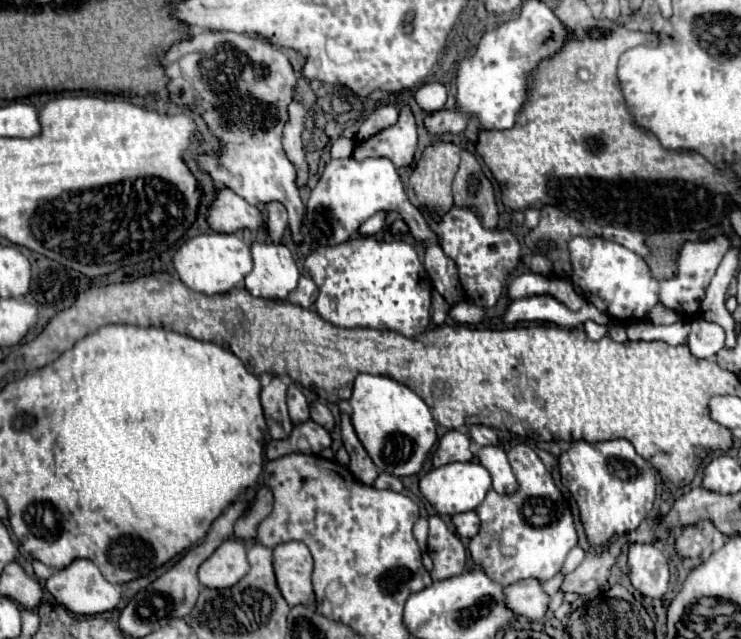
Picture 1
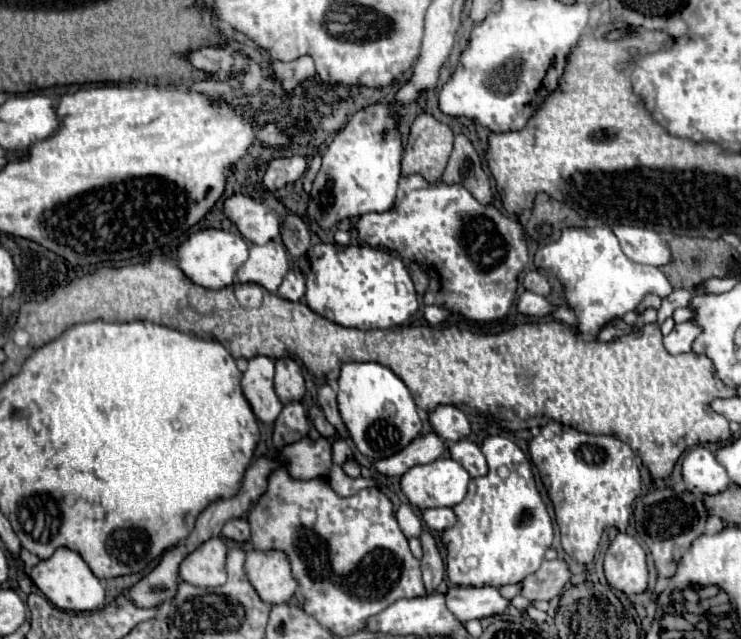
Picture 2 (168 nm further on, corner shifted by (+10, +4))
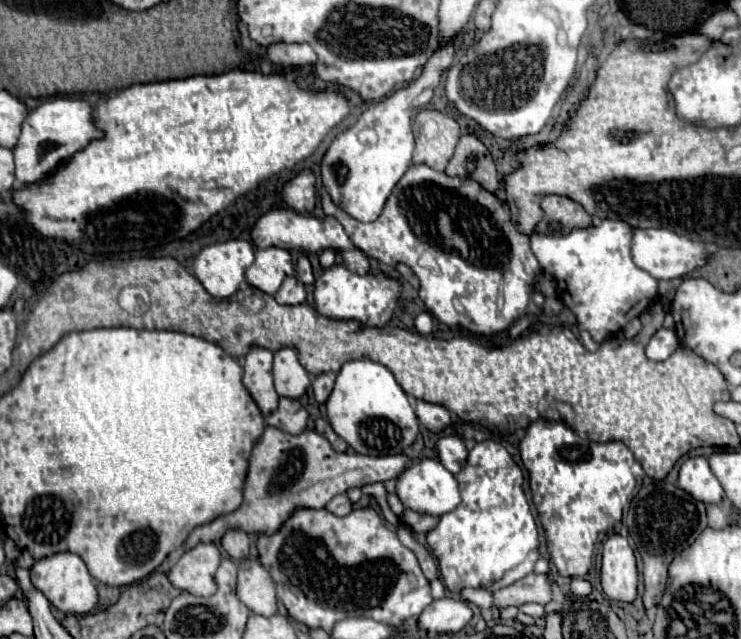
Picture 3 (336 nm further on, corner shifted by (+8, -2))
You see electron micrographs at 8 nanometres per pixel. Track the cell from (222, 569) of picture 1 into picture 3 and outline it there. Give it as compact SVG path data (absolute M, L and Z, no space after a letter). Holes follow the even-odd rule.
M200 543L196 549L184 553L170 571L170 581L192 595L212 595L216 591L216 569L220 565L220 551L214 543Z

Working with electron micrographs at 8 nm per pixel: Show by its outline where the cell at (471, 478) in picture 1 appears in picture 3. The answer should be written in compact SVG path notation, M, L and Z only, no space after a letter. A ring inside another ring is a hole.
M434 459L414 461L412 469L406 469L398 477L396 493L398 493L398 497L400 497L400 501L404 503L406 509L412 509L412 511L418 511L418 513L428 513L428 515L434 515L434 517L440 517L440 515L456 509L462 503L456 477L440 461L434 461Z

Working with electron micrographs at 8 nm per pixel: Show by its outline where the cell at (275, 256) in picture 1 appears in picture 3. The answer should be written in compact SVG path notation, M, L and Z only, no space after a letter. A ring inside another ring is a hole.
M268 247L268 249L256 251L254 263L244 273L246 281L252 287L268 295L274 295L284 283L284 279L290 275L294 275L292 255L280 247Z

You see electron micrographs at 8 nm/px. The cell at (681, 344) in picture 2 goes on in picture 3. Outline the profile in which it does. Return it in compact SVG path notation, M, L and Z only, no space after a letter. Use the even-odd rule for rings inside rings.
M662 327L660 331L654 333L650 343L646 345L646 357L652 361L664 361L668 359L676 349L680 347L680 339L674 329Z

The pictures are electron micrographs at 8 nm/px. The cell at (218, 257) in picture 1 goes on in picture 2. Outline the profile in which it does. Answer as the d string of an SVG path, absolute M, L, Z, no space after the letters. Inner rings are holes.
M204 229L188 237L186 243L178 249L180 269L196 283L206 289L224 289L232 285L238 267L248 259L248 243L242 235L228 233L222 229Z

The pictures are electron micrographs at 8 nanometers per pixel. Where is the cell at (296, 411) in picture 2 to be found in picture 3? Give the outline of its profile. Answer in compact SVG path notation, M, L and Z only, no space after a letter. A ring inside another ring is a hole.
M282 397L278 409L266 417L266 423L282 429L286 433L302 433L308 423L308 413L300 405L300 401Z

